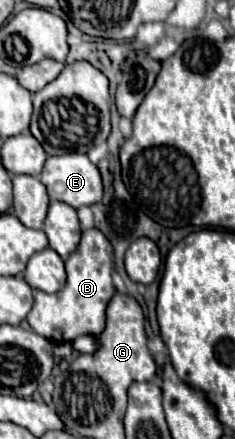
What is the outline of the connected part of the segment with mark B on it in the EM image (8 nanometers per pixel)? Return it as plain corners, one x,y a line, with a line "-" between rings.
83,230
81,242
67,262
67,284
57,294
37,294
29,312
31,328
49,342
71,342
81,334
99,334
105,328
105,306
111,300
115,286
111,280
113,246
101,230

